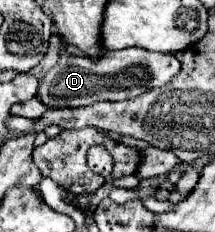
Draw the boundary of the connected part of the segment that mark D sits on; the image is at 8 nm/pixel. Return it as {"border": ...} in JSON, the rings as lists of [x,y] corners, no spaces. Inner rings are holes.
{"border":[[[61,40],[59,62],[45,74],[39,84],[37,98],[47,108],[77,108],[89,106],[101,100],[127,100],[141,96],[145,90],[159,88],[171,80],[179,72],[179,60],[173,54],[161,52],[147,52],[143,48],[123,48],[105,52],[99,60],[91,58],[77,58],[71,56]]]}

